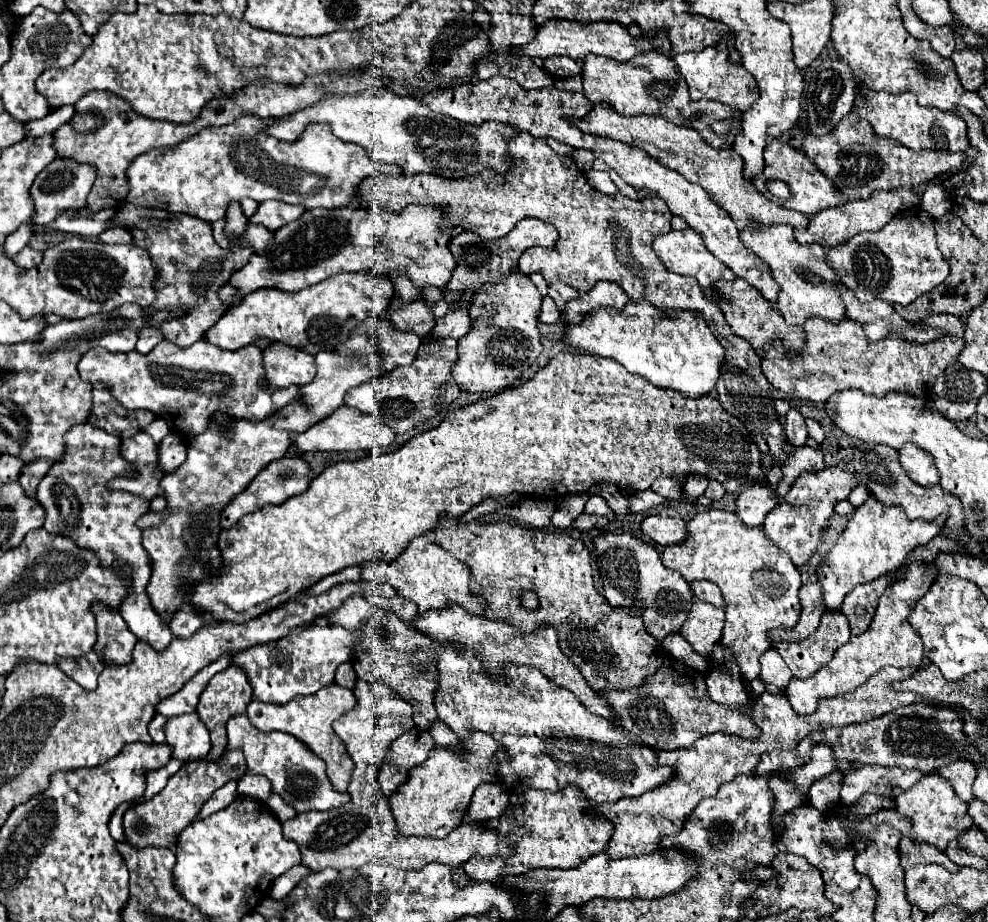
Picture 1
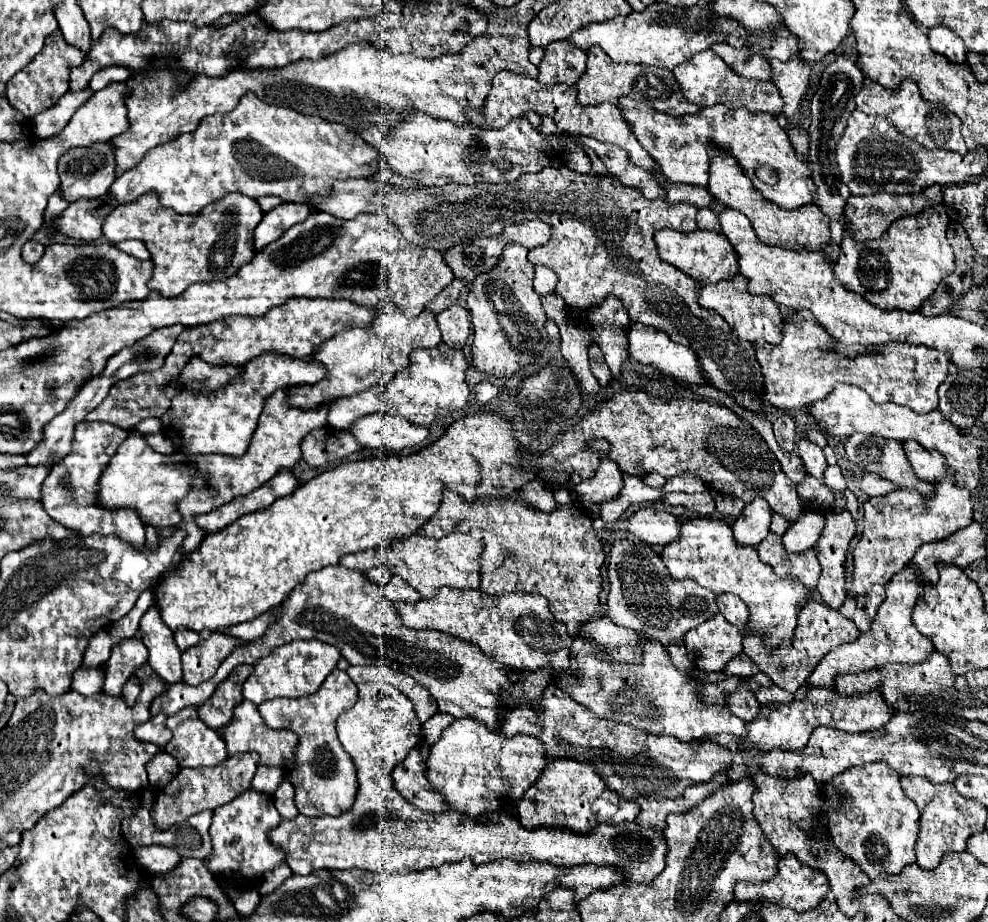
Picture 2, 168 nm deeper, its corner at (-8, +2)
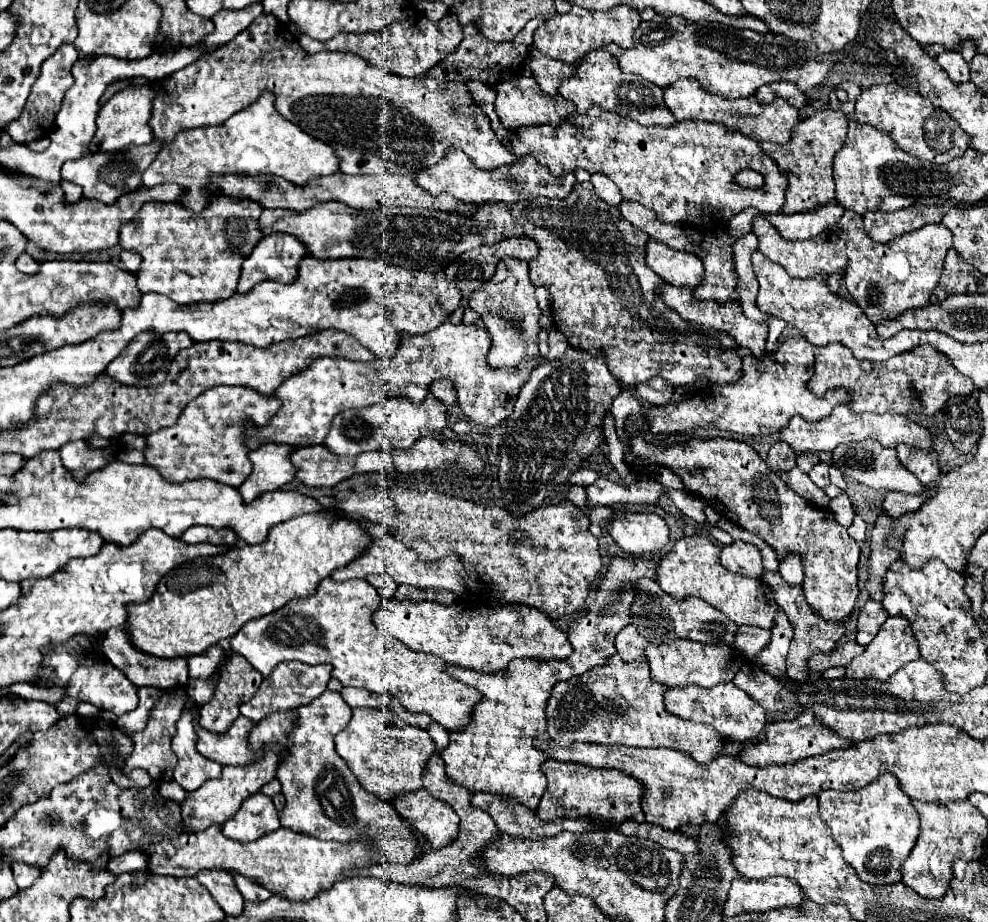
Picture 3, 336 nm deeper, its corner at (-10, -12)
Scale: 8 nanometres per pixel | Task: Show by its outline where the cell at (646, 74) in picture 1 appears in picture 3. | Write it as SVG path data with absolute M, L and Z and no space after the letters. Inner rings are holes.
M593 50L593 54L585 54L585 58L577 62L575 72L561 82L559 94L575 102L579 114L585 114L589 106L597 104L603 110L611 110L621 116L631 116L643 126L673 126L677 122L673 114L665 110L663 90L641 76L621 72L617 60L607 50Z

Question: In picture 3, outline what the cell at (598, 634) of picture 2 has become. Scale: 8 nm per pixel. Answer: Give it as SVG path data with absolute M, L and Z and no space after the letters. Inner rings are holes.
M615 654L605 666L595 666L593 670L571 678L567 682L559 682L549 696L545 718L549 738L561 746L569 746L573 742L589 742L603 746L635 746L635 748L671 748L689 754L697 762L705 764L713 760L721 748L723 740L711 726L701 726L689 720L681 720L665 710L663 692L667 686L661 686L649 678L649 666L645 662L623 662L619 654Z

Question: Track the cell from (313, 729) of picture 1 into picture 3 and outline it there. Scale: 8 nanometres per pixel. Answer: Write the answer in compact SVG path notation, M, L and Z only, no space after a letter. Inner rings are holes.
M325 690L325 694L315 698L309 706L297 708L297 712L297 726L293 728L293 734L289 734L293 742L289 758L285 758L277 770L277 780L283 786L281 794L285 796L285 808L279 812L281 826L319 840L353 842L371 838L379 848L375 860L385 864L411 864L421 858L423 850L417 836L401 820L391 802L385 804L385 800L363 790L349 766L335 752L333 738L351 718L351 708L345 706L341 694Z

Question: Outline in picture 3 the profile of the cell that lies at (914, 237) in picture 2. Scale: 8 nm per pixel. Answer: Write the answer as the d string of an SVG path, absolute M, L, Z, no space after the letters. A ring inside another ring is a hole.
M845 210L833 230L839 230L847 244L849 266L845 270L843 282L873 324L893 320L907 310L929 304L929 296L943 270L945 254L951 248L951 234L943 224L927 224L915 232L895 238L893 242L879 244L865 234L863 218L853 214L853 210Z

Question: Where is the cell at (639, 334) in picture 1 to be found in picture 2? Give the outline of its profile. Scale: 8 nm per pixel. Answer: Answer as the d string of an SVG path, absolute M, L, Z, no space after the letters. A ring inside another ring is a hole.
M631 322L629 328L627 328L627 342L629 342L627 346L629 346L629 358L631 360L635 360L635 362L639 362L643 366L653 366L663 376L687 382L691 386L709 384L709 380L703 376L699 356L691 348L687 348L687 346L683 346L679 342L673 342L663 330L657 330L657 328L639 324L639 322Z

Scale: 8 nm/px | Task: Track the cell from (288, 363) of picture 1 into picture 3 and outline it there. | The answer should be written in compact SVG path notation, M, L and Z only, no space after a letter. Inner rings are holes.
M217 386L207 390L189 402L189 408L183 410L173 428L161 428L145 436L147 446L143 450L143 464L153 466L167 482L211 478L239 488L251 474L251 460L247 458L249 450L245 450L243 442L245 422L257 422L257 426L261 426L261 422L265 422L273 410L277 410L273 396L261 396L243 386Z

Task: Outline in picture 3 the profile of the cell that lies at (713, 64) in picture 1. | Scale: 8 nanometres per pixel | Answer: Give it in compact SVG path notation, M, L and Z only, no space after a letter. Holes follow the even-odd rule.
M677 80L671 86L665 88L665 106L671 110L671 114L677 120L703 120L703 122L717 122L723 124L729 130L741 132L743 136L749 136L757 142L773 142L773 144L787 144L791 140L793 128L799 124L799 112L789 106L783 100L771 102L767 106L757 104L755 98L745 98L745 100L725 100L719 96L713 96L705 90L701 90L701 86L697 86L697 82L693 80Z

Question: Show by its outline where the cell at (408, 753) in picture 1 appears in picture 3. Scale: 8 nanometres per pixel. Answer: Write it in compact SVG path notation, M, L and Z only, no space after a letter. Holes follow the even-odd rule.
M425 788L413 794L399 794L393 806L399 816L425 836L433 850L445 848L457 838L459 816L447 802L435 800Z

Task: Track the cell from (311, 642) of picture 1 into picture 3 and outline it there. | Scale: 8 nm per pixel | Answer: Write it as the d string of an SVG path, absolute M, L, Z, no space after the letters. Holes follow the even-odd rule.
M285 662L281 666L275 666L273 672L269 674L269 678L265 678L257 690L257 694L239 706L239 712L243 716L247 716L253 722L259 722L261 718L265 718L271 712L277 710L295 710L297 706L305 706L309 704L313 698L317 698L319 694L325 692L327 682L331 678L331 666L325 664L315 664L315 666L305 666L301 662Z

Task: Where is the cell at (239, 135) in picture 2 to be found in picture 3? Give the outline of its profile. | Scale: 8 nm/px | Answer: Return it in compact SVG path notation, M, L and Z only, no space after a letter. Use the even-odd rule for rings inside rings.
M261 92L257 102L233 114L225 124L181 130L173 142L163 146L161 154L145 170L143 184L179 184L183 188L179 202L191 210L203 210L209 204L209 198L219 196L217 192L209 190L211 174L269 174L305 186L305 182L315 176L335 172L339 172L339 162L333 154L333 148L317 142L301 132L295 124L285 120L275 110L275 96L271 92Z

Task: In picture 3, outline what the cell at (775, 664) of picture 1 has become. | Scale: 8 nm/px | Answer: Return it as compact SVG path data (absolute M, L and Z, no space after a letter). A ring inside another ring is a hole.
M733 682L719 684L709 690L701 686L669 688L665 690L665 710L669 710L669 714L675 714L683 720L709 724L721 734L725 742L737 742L737 744L755 742L763 732L761 720L765 720L765 710L761 710L761 706L757 706L757 702L753 702L743 690L733 686Z

